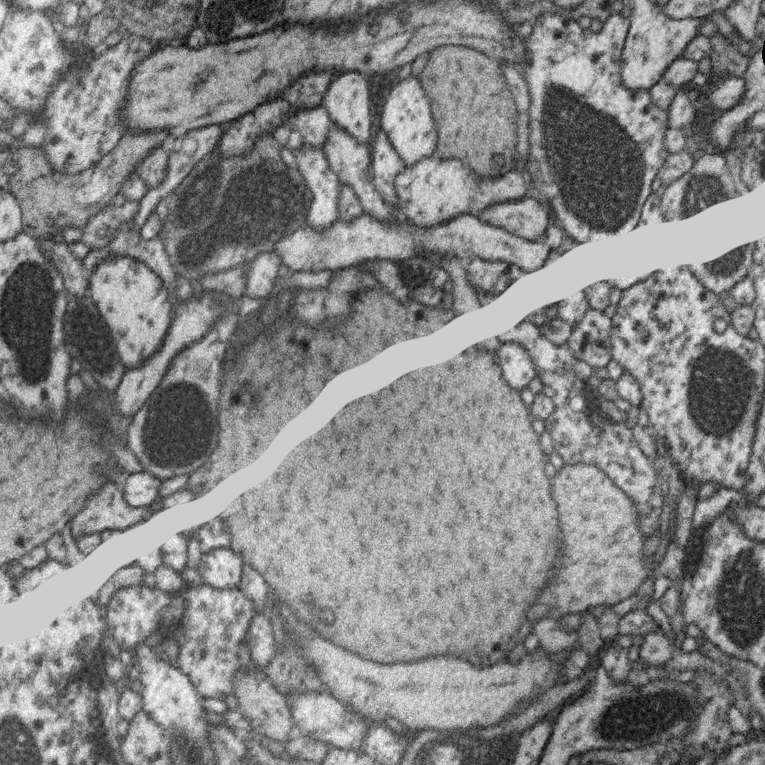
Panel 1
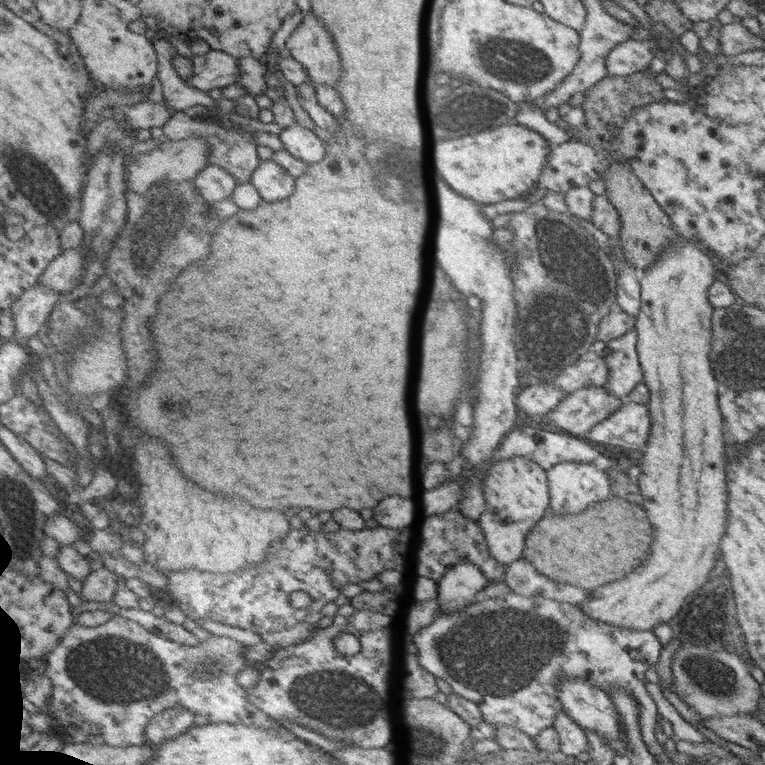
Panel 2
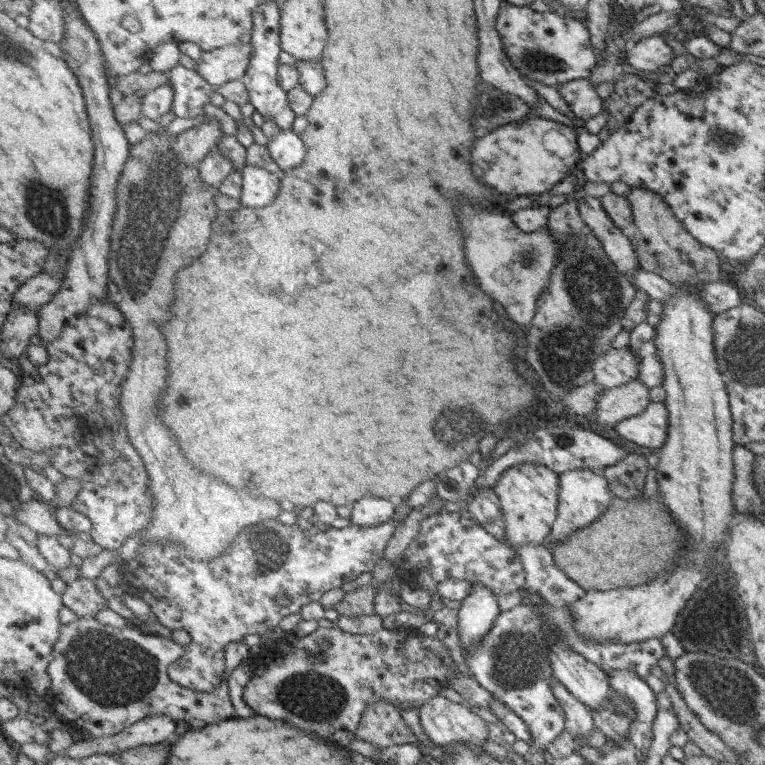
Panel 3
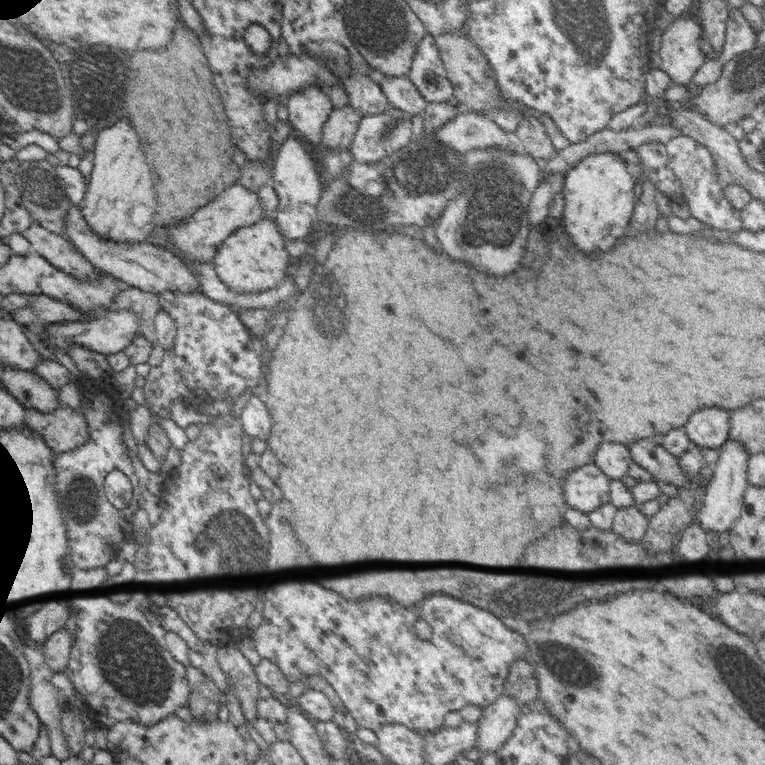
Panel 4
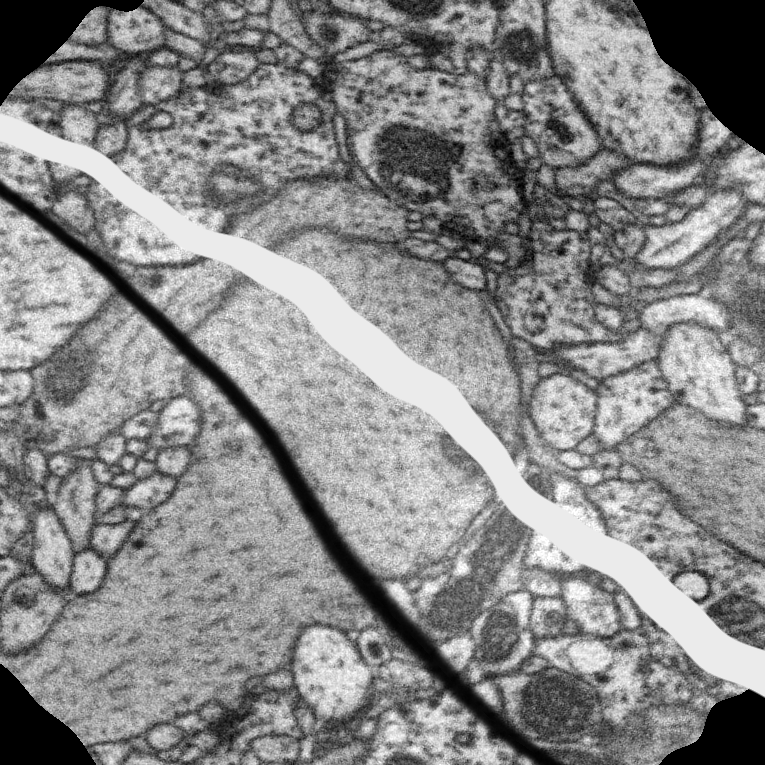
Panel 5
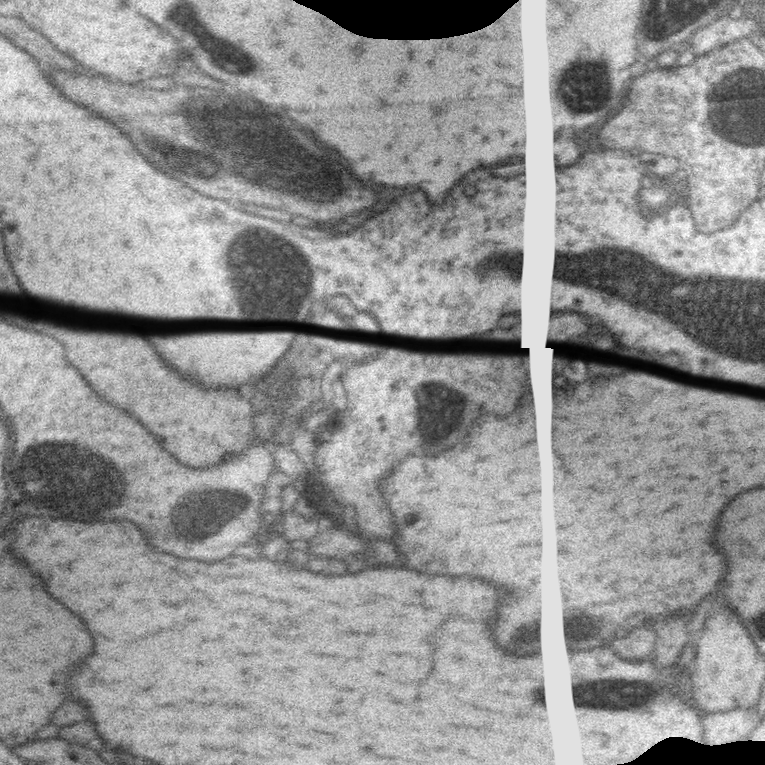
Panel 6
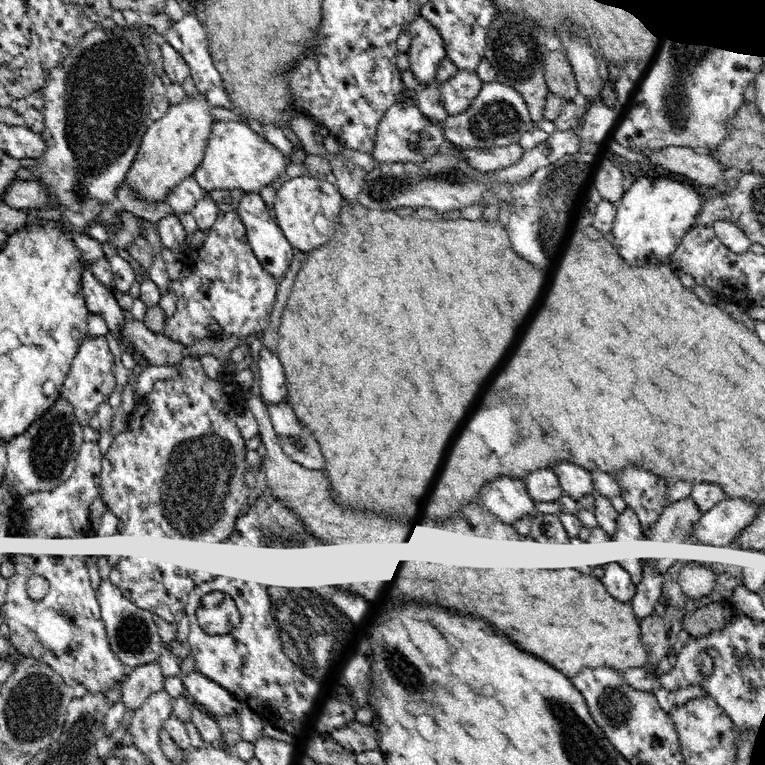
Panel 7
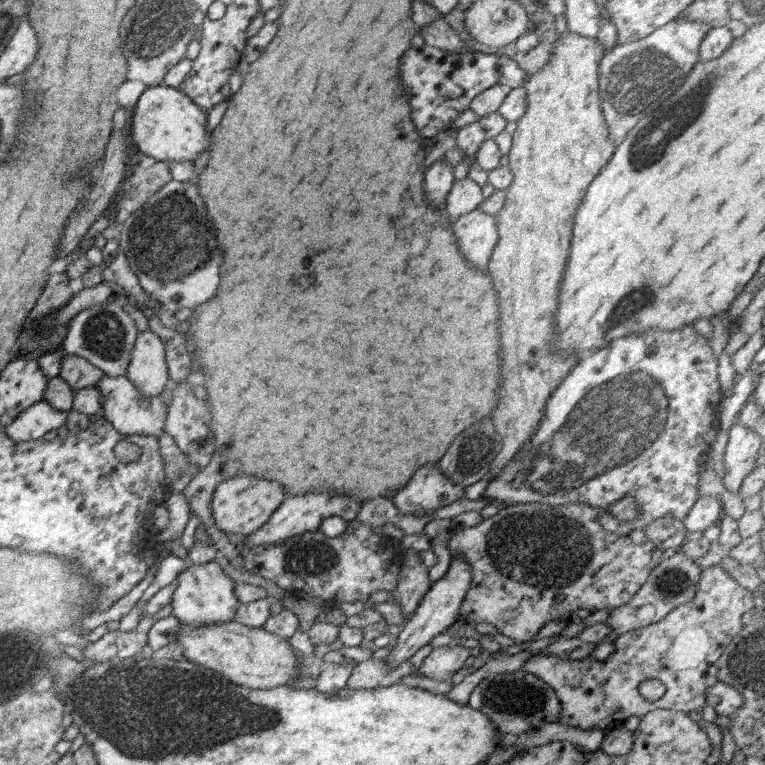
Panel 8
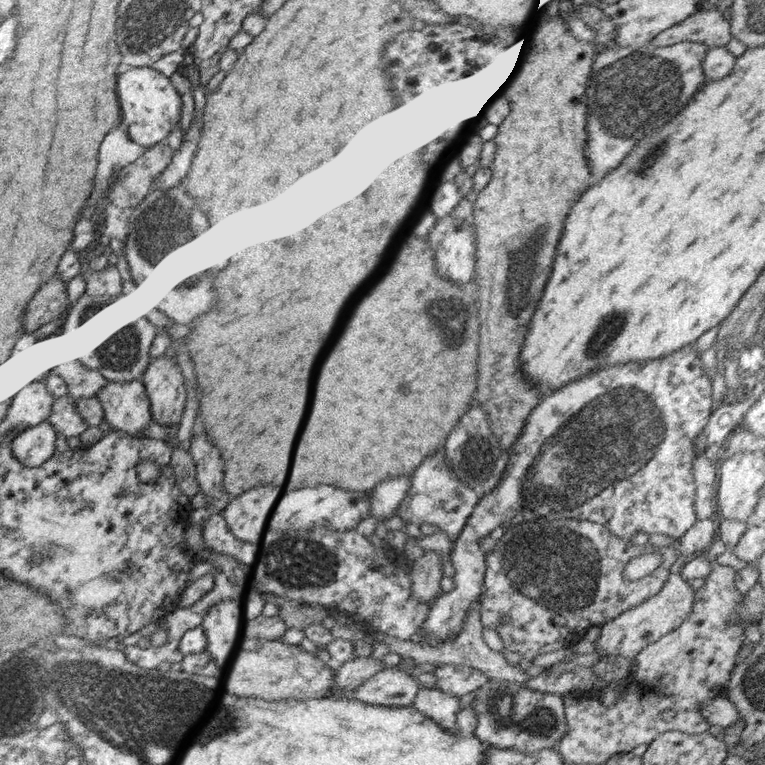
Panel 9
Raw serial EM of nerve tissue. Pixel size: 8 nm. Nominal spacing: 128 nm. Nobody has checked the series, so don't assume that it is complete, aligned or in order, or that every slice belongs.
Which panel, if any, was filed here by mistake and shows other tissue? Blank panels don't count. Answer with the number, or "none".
6

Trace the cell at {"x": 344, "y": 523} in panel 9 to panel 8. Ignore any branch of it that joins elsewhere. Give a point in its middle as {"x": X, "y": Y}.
{"x": 300, "y": 514}

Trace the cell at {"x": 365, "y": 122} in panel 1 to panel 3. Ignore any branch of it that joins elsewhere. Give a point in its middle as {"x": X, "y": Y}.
{"x": 649, "y": 430}

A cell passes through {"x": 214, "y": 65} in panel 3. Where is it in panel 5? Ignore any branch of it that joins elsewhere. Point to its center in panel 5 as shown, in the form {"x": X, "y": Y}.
{"x": 53, "y": 560}

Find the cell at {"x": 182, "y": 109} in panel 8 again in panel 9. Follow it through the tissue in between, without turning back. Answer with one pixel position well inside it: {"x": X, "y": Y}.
{"x": 149, "y": 105}

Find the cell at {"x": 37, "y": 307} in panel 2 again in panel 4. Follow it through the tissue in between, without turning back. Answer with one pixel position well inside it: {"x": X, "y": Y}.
{"x": 440, "y": 748}

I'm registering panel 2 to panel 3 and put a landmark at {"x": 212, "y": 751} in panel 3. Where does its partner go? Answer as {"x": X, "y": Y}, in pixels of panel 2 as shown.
{"x": 228, "y": 751}

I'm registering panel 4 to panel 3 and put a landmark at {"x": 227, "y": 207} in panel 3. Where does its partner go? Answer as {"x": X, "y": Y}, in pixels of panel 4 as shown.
{"x": 576, "y": 531}

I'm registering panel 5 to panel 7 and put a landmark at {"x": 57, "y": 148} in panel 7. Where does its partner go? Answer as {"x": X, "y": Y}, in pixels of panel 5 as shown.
{"x": 757, "y": 251}

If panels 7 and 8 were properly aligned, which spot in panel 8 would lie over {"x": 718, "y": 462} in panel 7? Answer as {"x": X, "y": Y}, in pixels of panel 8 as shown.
{"x": 397, "y": 27}

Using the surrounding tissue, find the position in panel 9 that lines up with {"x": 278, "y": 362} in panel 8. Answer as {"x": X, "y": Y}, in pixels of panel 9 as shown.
{"x": 298, "y": 375}

